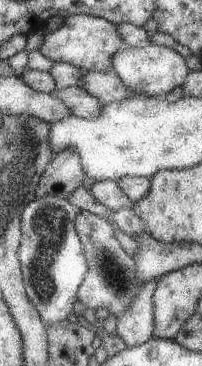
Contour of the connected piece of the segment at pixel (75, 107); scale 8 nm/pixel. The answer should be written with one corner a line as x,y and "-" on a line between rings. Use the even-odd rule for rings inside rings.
81,87
55,88
51,94
63,101
75,117
95,118
104,106
101,100
87,94

